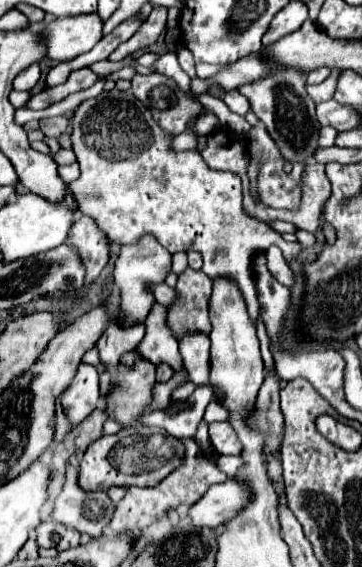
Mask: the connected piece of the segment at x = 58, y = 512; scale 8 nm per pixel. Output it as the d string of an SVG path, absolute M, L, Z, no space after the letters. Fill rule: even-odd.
M68 470L66 484L54 502L52 518L64 526L76 528L80 534L98 538L108 526L110 514L114 514L114 502L110 502L106 492L84 492L76 478L78 472Z

